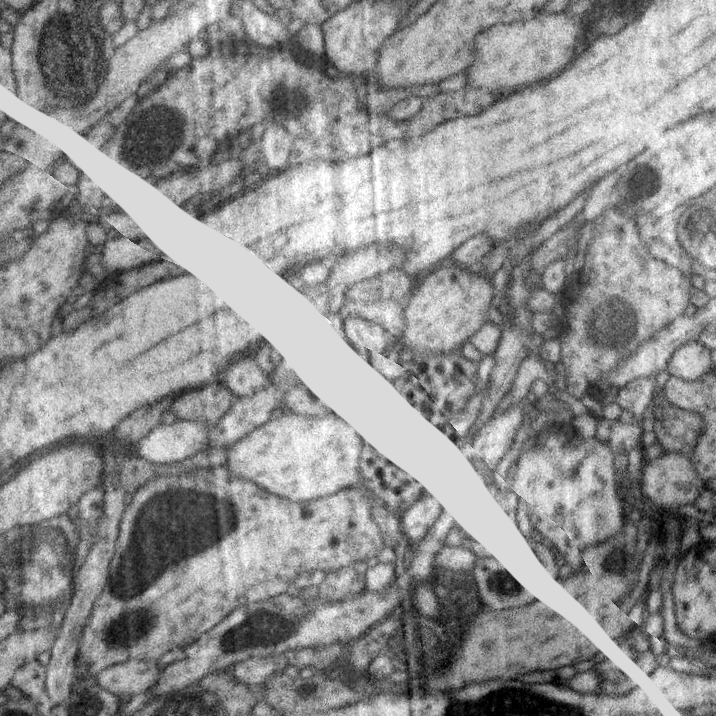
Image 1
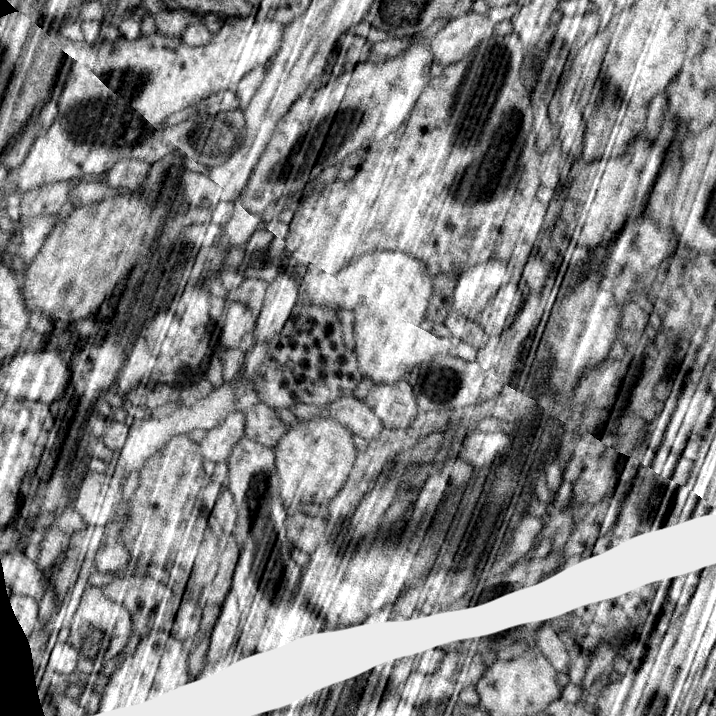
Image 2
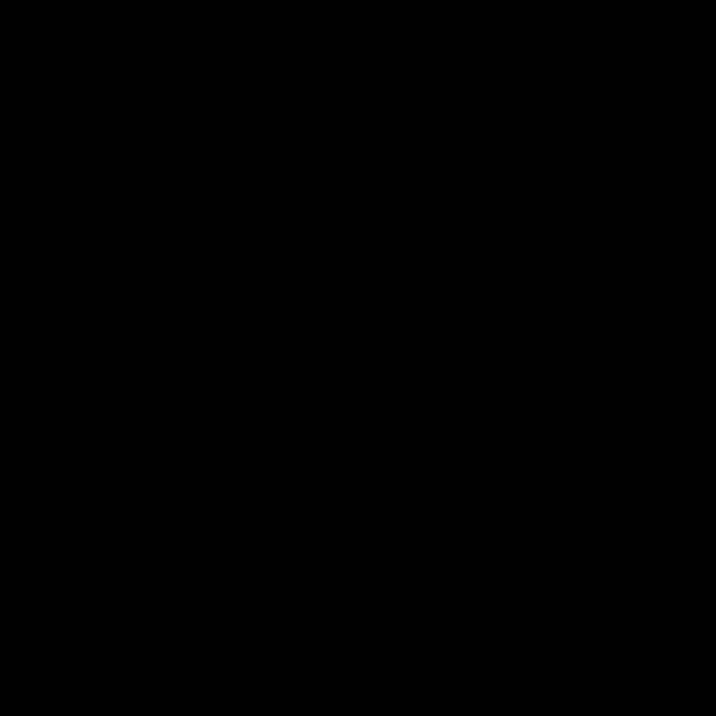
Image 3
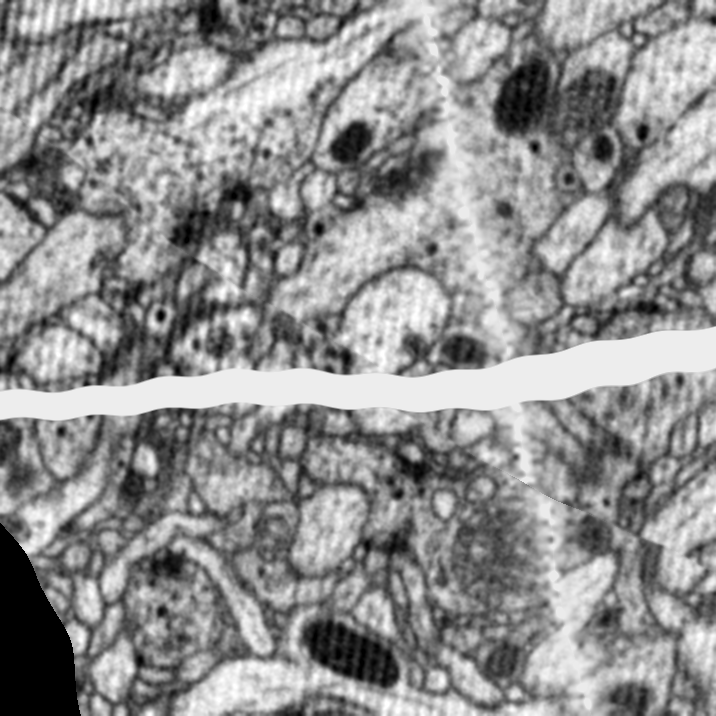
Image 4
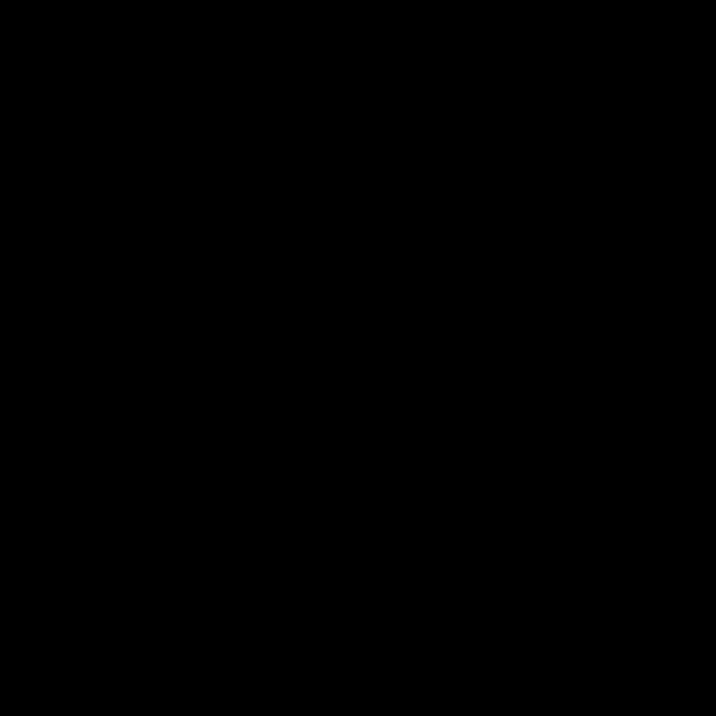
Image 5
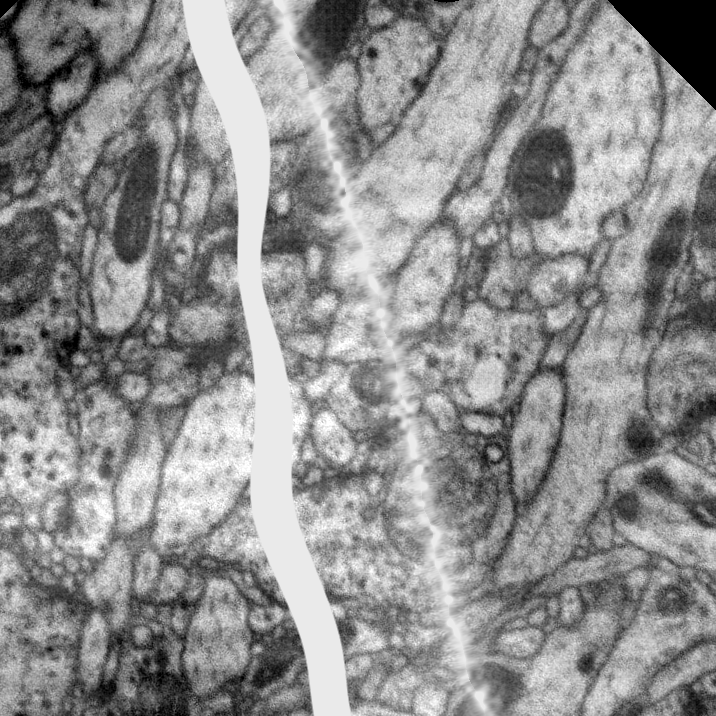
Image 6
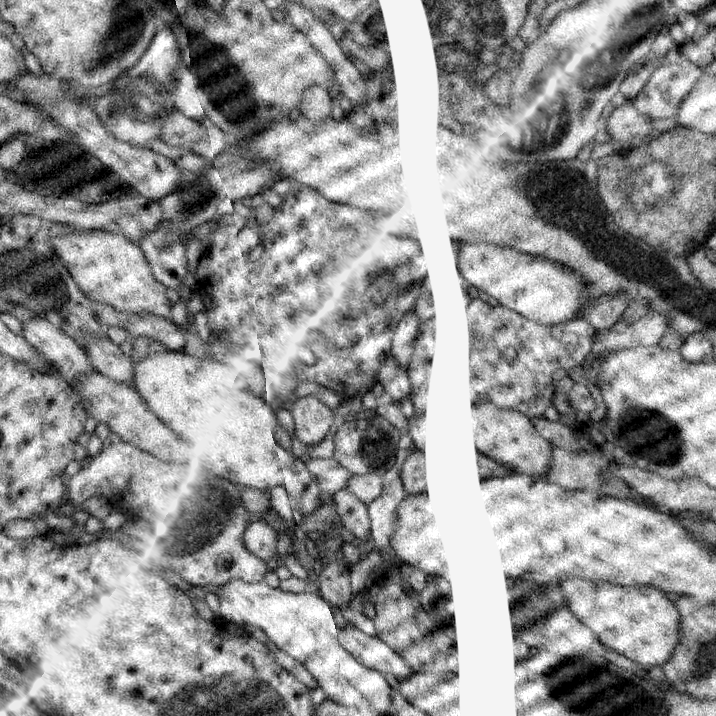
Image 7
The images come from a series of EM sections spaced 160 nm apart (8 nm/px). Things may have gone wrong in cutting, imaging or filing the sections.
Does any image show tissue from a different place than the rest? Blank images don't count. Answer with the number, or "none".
none

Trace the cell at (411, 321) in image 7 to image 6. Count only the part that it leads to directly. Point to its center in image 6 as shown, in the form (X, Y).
(447, 417)

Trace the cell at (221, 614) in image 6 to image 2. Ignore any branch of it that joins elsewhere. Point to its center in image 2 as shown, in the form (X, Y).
(311, 462)

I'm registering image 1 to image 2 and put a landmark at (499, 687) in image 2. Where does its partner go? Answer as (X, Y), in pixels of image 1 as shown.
(365, 55)

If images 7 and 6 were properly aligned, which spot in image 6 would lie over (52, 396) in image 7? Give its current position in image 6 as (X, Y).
(77, 622)

